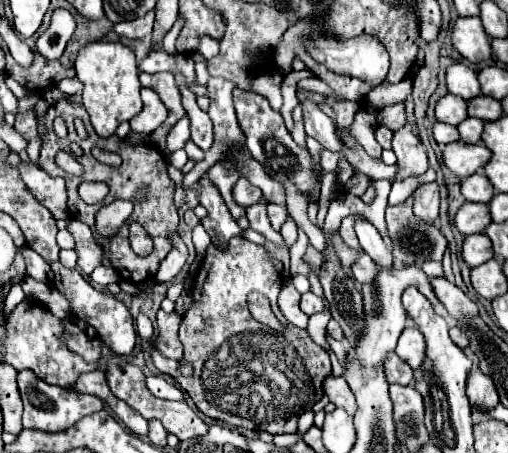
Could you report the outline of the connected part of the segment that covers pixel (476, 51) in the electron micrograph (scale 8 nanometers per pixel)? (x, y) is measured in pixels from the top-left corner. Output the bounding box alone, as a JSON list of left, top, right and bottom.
[452,18,492,62]

